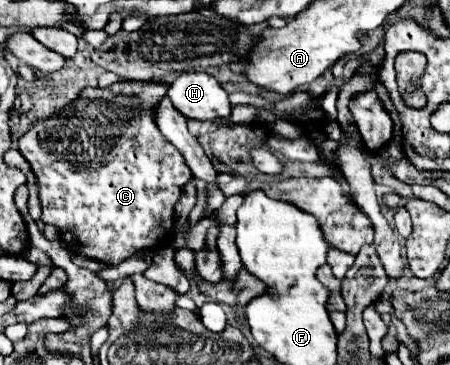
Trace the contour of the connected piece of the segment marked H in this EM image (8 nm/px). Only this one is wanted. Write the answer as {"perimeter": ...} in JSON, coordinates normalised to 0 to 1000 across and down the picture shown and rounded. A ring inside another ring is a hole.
{"perimeter":[[[458,195],[404,200],[378,238],[373,266],[418,326],[476,332],[511,315],[516,288],[493,233]]]}

